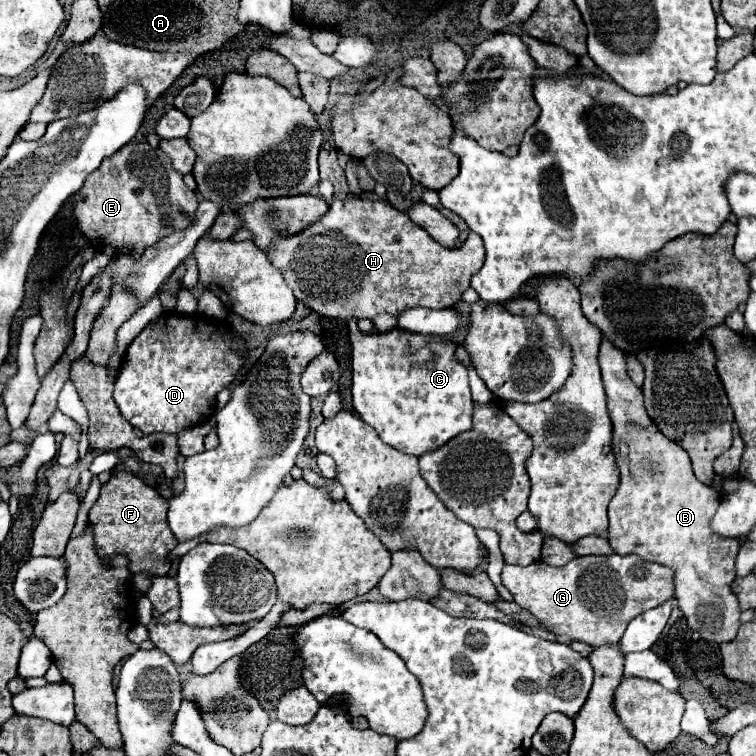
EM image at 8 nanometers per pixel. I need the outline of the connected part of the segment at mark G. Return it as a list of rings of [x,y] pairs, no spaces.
[[[616,553],[606,557],[574,557],[564,567],[552,567],[552,565],[546,565],[544,561],[532,563],[528,567],[504,565],[502,583],[514,595],[514,601],[522,609],[530,611],[540,621],[540,625],[544,625],[548,631],[556,635],[566,635],[570,639],[588,643],[592,647],[618,643],[622,637],[622,631],[628,627],[628,623],[634,617],[674,597],[674,571],[670,567],[644,561],[638,555],[622,557]]]

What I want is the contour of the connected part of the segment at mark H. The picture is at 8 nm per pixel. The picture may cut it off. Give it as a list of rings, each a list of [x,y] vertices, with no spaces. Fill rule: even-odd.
[[[336,199],[328,213],[322,215],[316,223],[310,223],[308,227],[304,227],[302,231],[298,231],[296,235],[278,235],[272,243],[270,243],[270,249],[268,249],[268,259],[272,261],[272,265],[276,269],[280,269],[280,273],[284,275],[288,287],[294,291],[296,299],[300,303],[304,303],[308,309],[316,311],[318,315],[322,317],[330,317],[330,319],[340,319],[340,321],[350,321],[350,319],[372,319],[374,323],[374,329],[380,331],[380,333],[386,333],[390,329],[396,327],[398,323],[398,315],[400,311],[406,311],[410,307],[416,307],[416,305],[428,305],[430,309],[448,309],[452,305],[456,305],[460,299],[462,299],[462,293],[470,287],[470,279],[474,273],[480,271],[482,263],[484,263],[484,245],[482,245],[482,239],[480,237],[474,237],[474,239],[466,239],[466,243],[460,247],[460,249],[448,249],[448,247],[442,247],[438,241],[434,241],[422,227],[416,227],[406,213],[394,209],[390,203],[384,203],[384,201],[372,201],[372,199]]]

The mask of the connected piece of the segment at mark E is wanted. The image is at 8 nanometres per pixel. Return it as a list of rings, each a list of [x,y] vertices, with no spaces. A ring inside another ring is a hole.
[[[128,143],[120,151],[116,151],[112,159],[104,159],[100,171],[94,171],[86,179],[84,187],[74,195],[74,215],[78,219],[82,233],[88,239],[92,239],[96,251],[102,251],[110,257],[142,255],[146,247],[188,227],[194,219],[196,209],[196,193],[184,185],[182,175],[172,169],[170,159],[164,157],[160,149],[152,149],[148,143]]]

